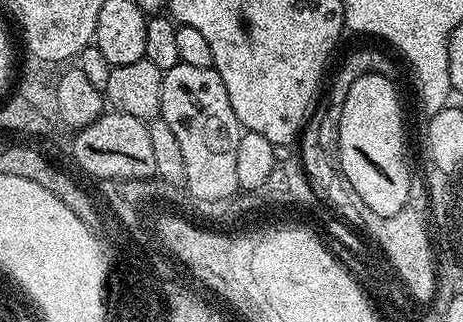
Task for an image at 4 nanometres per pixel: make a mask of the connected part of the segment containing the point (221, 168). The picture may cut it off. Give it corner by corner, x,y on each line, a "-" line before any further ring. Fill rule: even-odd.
180,63
164,70
164,75
160,120
165,121
167,127
171,127
172,133
179,138
179,147
183,150
183,163
187,166
186,181
198,197
212,198
216,203
228,202
233,199
229,197
238,195
240,190
237,157
243,130
231,107
227,87
223,87
223,79
214,68
187,67

